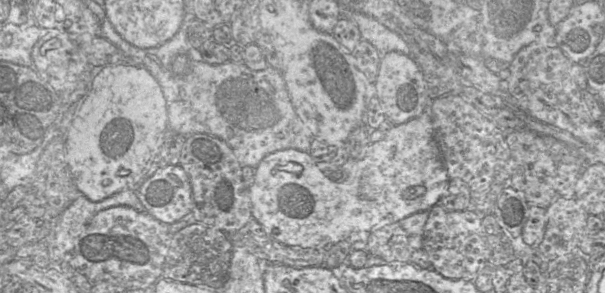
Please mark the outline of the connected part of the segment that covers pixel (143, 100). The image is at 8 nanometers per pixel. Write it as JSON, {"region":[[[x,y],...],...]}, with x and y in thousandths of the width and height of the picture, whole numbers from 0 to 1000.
{"region":[[[177,222],[157,242],[149,307],[124,355],[127,355],[127,379],[109,457],[107,549],[112,560],[131,659],[144,672],[149,686],[164,689],[207,645],[220,645],[225,652],[230,642],[231,608],[241,594],[250,556],[261,526],[263,505],[269,488],[273,451],[278,437],[274,341],[263,283],[238,229]]]}

